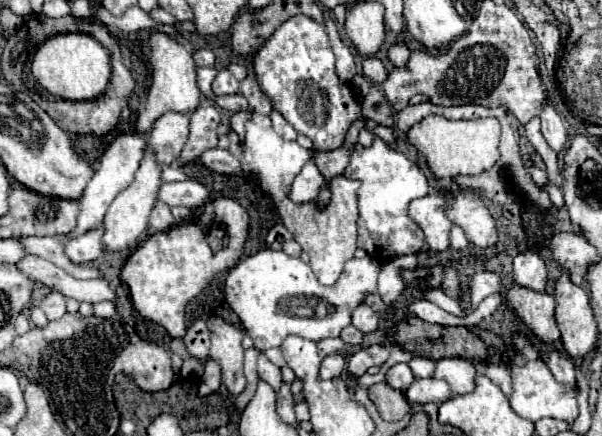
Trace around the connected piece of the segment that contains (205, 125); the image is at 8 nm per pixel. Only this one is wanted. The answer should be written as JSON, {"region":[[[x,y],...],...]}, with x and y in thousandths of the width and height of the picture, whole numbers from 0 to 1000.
{"region":[[[334,222],[331,245],[314,264],[317,273],[317,300],[314,300],[314,319],[301,346],[301,356],[284,374],[284,383],[304,383],[311,374],[311,365],[331,365],[331,356],[344,342],[360,337],[364,328],[364,310],[360,310],[360,291],[364,291],[364,268],[360,268],[360,245],[350,241],[347,227]]]}

